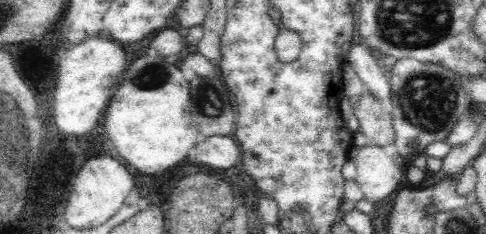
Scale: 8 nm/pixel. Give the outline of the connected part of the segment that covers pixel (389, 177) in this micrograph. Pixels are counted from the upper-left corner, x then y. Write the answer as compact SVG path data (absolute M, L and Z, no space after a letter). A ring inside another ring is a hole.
M374 144L361 146L354 159L355 181L370 202L389 199L397 193L403 179L402 163L389 157L382 147Z

